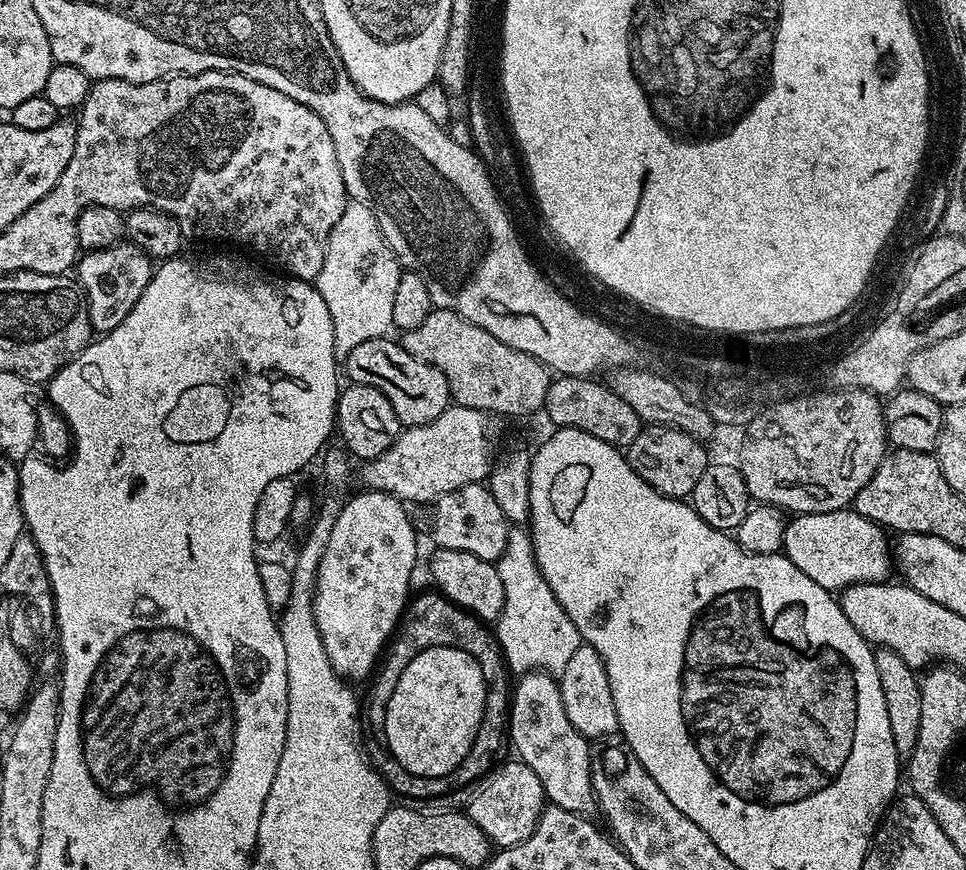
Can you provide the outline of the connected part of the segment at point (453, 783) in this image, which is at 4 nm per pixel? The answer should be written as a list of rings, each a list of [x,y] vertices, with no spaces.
[[[439,591],[424,592],[413,599],[404,609],[403,617],[398,625],[398,631],[386,645],[382,663],[371,681],[372,689],[368,692],[368,720],[376,727],[383,729],[386,722],[386,706],[390,702],[390,694],[394,694],[396,680],[402,678],[402,670],[422,654],[422,650],[430,650],[438,646],[450,646],[454,650],[462,650],[478,662],[484,675],[484,689],[487,690],[482,710],[482,722],[478,722],[477,741],[492,740],[485,748],[479,743],[470,746],[470,754],[462,758],[462,762],[453,772],[445,776],[412,776],[408,784],[395,785],[394,792],[400,796],[417,796],[420,800],[428,800],[431,796],[444,796],[455,788],[464,788],[467,784],[475,785],[484,779],[490,771],[487,756],[496,756],[500,747],[506,744],[506,733],[510,728],[510,673],[500,652],[500,643],[490,631],[489,625],[483,620],[477,620],[467,608],[460,608],[453,600]]]

